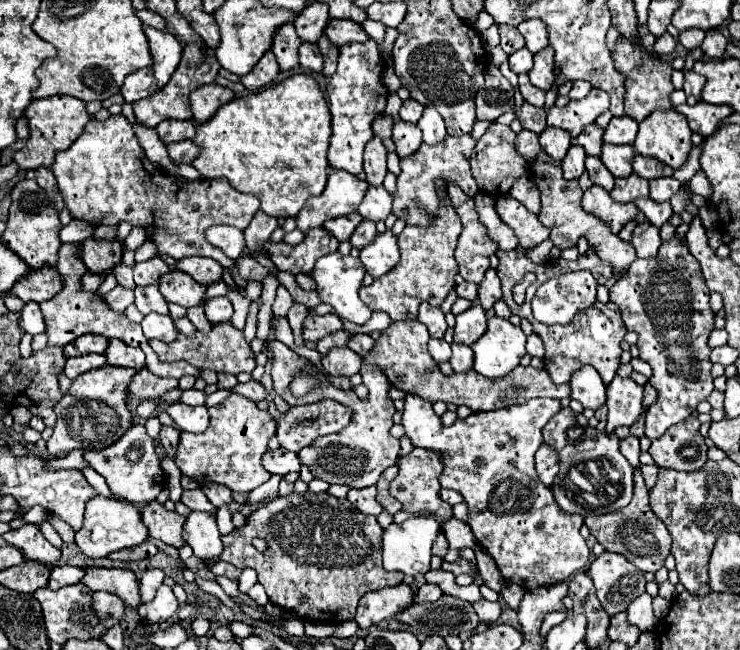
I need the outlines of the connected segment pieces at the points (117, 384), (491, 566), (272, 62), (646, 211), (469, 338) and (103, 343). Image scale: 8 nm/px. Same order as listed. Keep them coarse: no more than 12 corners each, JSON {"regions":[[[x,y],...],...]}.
{"regions":[[[134,368],[78,376],[56,404],[50,454],[104,448],[132,426]],[[478,546],[476,562],[484,584],[500,592],[502,576]],[[272,52],[242,76],[244,88],[256,92],[274,82],[280,68]],[[650,198],[636,200],[638,210],[658,228],[672,216],[672,208]],[[480,304],[456,316],[454,342],[474,344],[486,332]],[[86,334],[64,346],[66,358],[104,354],[108,338]]]}

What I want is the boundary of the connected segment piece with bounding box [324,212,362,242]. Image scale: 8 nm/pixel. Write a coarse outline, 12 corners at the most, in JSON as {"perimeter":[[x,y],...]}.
{"perimeter":[[358,212],[330,220],[324,228],[340,242],[350,240],[362,216]]}

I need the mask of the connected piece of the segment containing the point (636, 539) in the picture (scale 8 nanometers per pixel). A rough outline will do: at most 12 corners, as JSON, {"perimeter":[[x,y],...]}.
{"perimeter":[[634,470],[620,512],[588,516],[590,534],[642,572],[656,572],[672,538]]}

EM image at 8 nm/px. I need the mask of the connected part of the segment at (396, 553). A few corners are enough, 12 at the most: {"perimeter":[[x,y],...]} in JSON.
{"perimeter":[[412,516],[384,528],[384,568],[430,570],[440,524]]}

